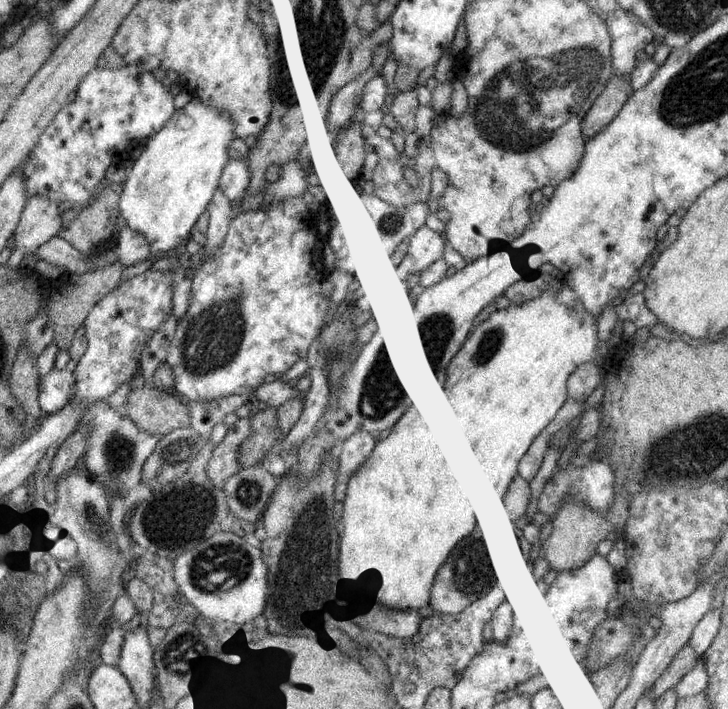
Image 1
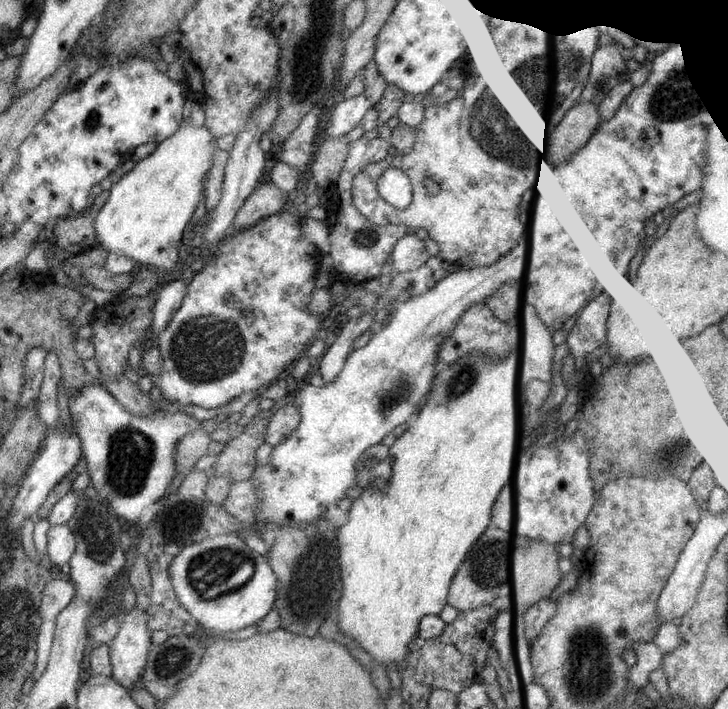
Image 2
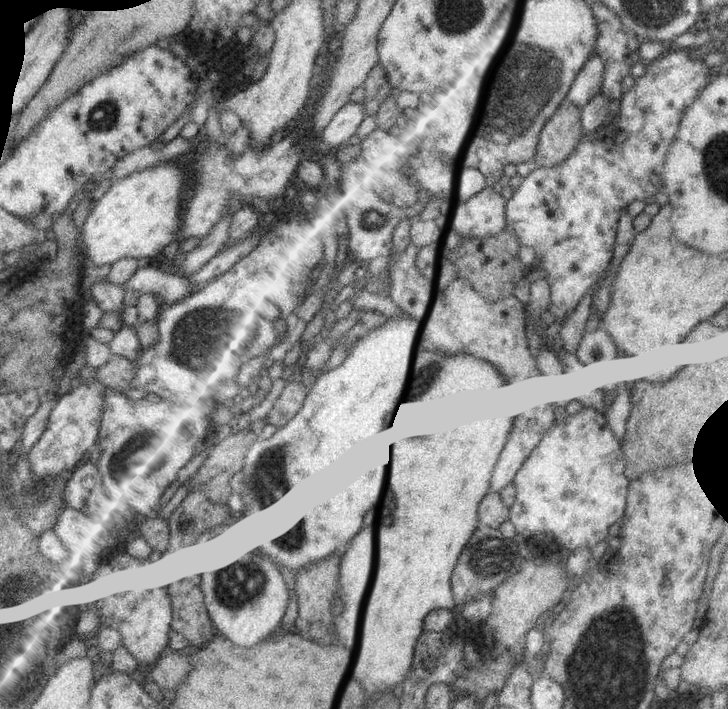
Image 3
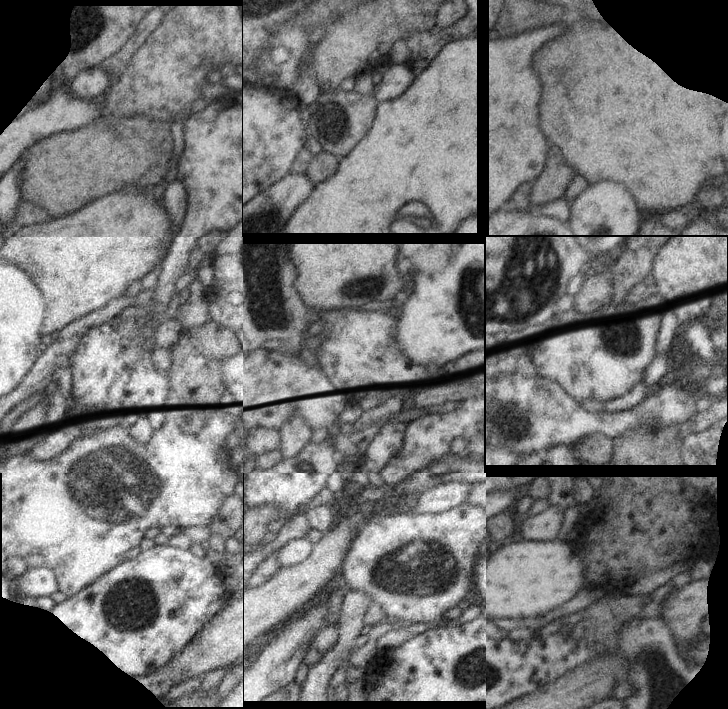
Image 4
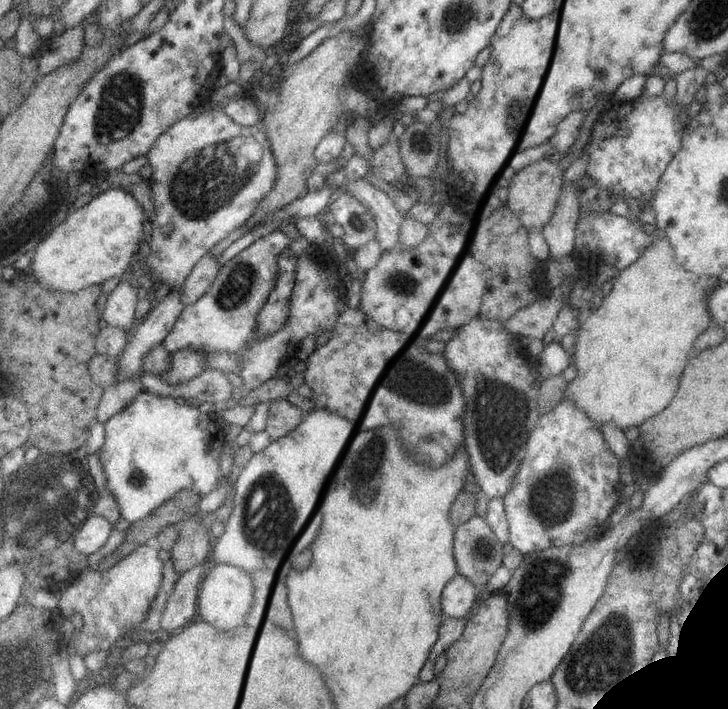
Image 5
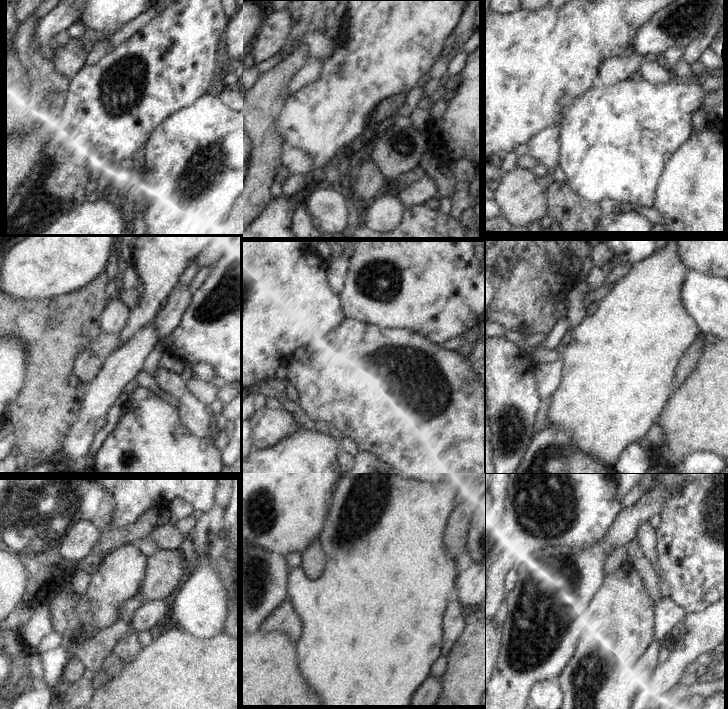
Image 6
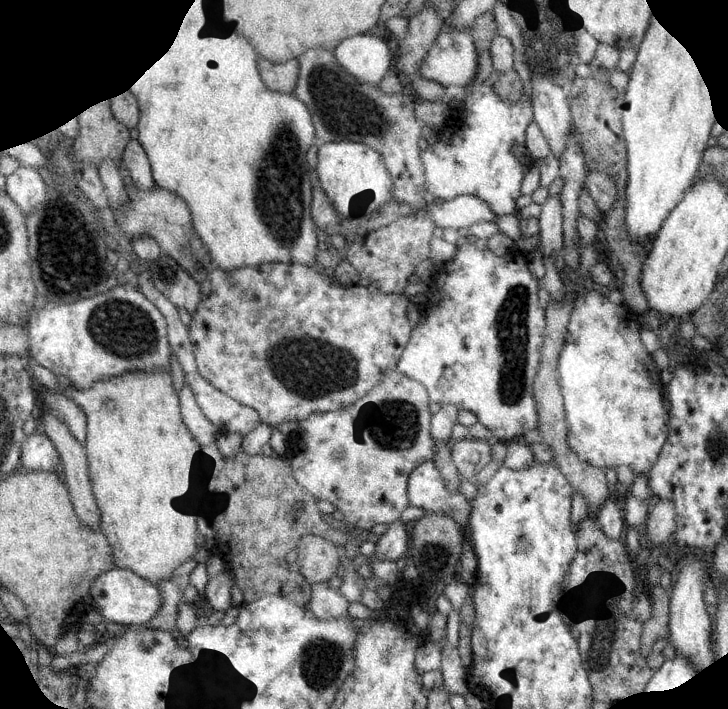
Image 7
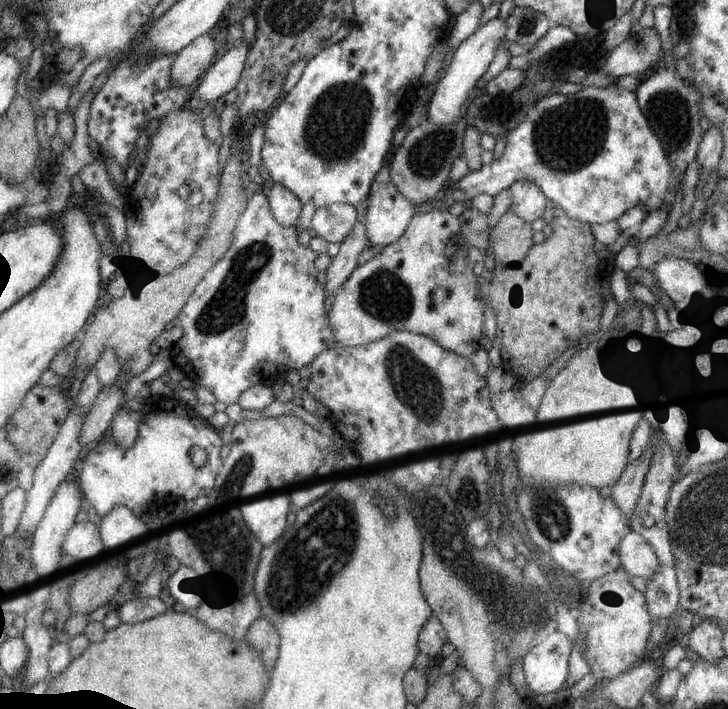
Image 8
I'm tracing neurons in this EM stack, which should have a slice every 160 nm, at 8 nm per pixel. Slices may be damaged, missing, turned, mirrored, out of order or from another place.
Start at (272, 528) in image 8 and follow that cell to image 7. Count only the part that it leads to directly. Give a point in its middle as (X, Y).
(357, 182)

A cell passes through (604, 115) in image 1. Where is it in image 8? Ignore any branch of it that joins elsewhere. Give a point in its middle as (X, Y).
(510, 240)

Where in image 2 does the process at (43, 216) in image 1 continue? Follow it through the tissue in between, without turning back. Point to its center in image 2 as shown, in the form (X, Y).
(7, 254)

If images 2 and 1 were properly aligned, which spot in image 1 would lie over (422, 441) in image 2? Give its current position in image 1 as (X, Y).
(404, 443)

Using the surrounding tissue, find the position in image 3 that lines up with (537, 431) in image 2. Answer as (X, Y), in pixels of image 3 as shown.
(562, 431)

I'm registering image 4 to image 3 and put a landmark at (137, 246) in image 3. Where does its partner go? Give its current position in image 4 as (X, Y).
(510, 553)

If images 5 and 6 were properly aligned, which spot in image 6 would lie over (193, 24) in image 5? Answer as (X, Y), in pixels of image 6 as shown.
(192, 17)

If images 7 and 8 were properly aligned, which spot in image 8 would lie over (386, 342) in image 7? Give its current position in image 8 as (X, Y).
(344, 369)

